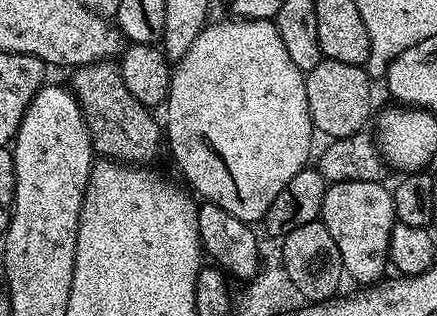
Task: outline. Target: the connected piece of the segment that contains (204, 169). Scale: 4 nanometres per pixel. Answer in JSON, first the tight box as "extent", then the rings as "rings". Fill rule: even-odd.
{"extent":[166,17,314,225],"rings":[[[228,17],[225,23],[209,22],[199,37],[190,45],[188,52],[178,60],[172,73],[172,83],[168,86],[168,97],[166,108],[168,107],[168,127],[166,123],[166,143],[172,146],[172,155],[176,158],[176,163],[180,166],[182,174],[188,178],[187,186],[201,200],[217,203],[226,213],[241,219],[243,223],[256,225],[263,220],[264,215],[270,209],[274,197],[286,189],[286,185],[299,171],[305,170],[309,166],[308,154],[312,151],[312,135],[314,128],[312,118],[308,112],[308,102],[306,101],[306,85],[304,80],[305,72],[290,61],[290,53],[286,53],[286,45],[282,45],[282,37],[278,33],[275,22],[256,19],[244,19]]]}

